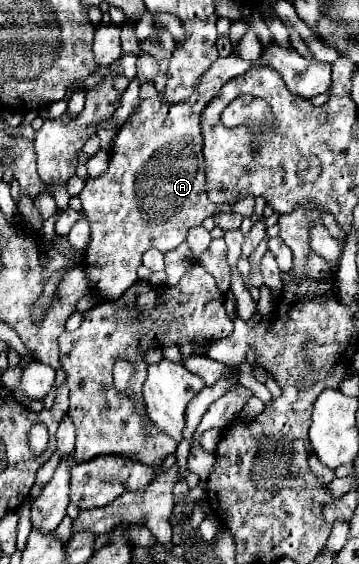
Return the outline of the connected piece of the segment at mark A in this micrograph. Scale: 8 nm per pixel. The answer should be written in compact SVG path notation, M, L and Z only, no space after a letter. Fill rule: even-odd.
M236 55L218 57L200 77L192 95L174 105L162 103L154 83L144 83L140 87L140 105L116 135L108 171L88 179L78 195L92 229L92 239L84 257L88 265L84 273L92 293L102 299L118 299L138 281L136 269L150 247L168 253L186 241L190 227L202 225L202 221L216 211L222 213L232 209L232 205L220 207L208 203L204 191L200 113L230 79L248 69L250 61Z

